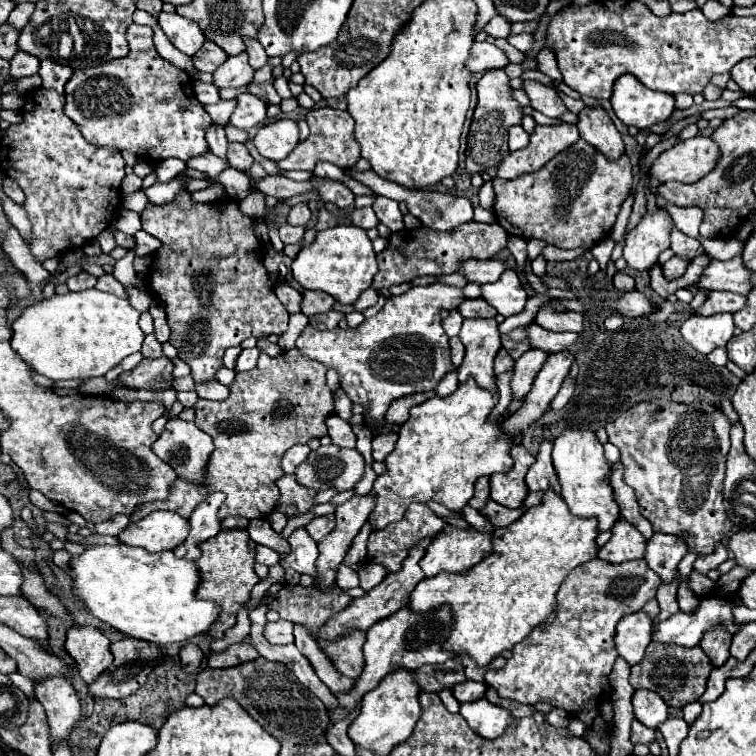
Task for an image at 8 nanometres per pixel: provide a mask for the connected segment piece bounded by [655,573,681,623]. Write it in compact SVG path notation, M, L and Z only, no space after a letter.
M675 573L675 581L671 581L671 585L661 585L659 591L657 591L657 601L659 601L659 607L661 607L661 613L659 617L655 619L655 623L671 617L673 613L679 611L679 605L677 605L677 589L681 585L681 575Z

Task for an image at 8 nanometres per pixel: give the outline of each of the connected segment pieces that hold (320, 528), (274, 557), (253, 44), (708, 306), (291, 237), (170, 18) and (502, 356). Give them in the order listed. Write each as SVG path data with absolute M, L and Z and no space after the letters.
M334 514L317 517L317 519L313 519L309 525L305 525L305 529L309 531L309 535L311 535L315 541L321 541L333 527L335 527Z
M257 545L257 553L255 553L255 559L257 559L257 563L263 563L263 565L271 567L271 565L275 565L275 563L279 561L279 555L277 555L273 549L265 547L265 545Z
M243 37L243 43L245 43L247 55L249 55L249 63L251 63L253 69L259 69L259 67L267 65L267 53L265 53L263 45L259 45L257 39L253 39L253 37Z
M711 293L705 305L697 311L697 315L715 315L715 313L735 313L743 309L747 297L739 293Z
M283 225L283 227L279 229L279 237L281 237L281 241L283 241L285 245L287 245L287 243L301 243L303 233L305 233L305 227Z
M161 11L157 19L169 41L179 51L183 51L185 55L195 55L201 49L205 37L203 31L199 31L199 25L193 25L191 19L181 17L179 13L165 13L165 11Z
M501 347L499 353L497 353L497 357L495 357L495 375L501 375L501 373L511 371L513 365L515 365L515 361L513 361L511 355Z

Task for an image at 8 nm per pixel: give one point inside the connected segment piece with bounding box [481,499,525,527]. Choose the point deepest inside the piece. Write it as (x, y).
(500, 516)

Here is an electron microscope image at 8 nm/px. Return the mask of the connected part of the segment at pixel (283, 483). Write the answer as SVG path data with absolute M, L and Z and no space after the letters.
M283 475L281 479L277 479L277 487L281 491L281 499L279 499L277 509L289 517L299 513L299 503L313 503L315 491L311 493L311 489L299 485L293 475Z

